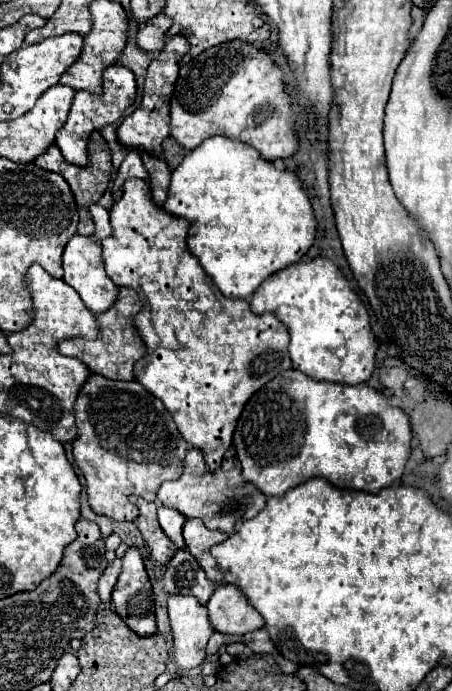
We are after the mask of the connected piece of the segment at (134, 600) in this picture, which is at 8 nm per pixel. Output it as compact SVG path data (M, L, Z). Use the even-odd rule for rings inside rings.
M129 548L121 560L123 570L111 594L113 610L137 636L153 636L157 628L151 602L151 582L147 578L141 554L137 548Z

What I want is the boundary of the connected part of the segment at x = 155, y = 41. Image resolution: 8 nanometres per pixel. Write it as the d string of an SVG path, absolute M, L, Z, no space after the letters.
M161 12L157 14L153 20L145 22L137 34L137 46L139 50L147 52L147 54L155 54L161 52L161 48L165 46L165 32L169 28L169 18Z

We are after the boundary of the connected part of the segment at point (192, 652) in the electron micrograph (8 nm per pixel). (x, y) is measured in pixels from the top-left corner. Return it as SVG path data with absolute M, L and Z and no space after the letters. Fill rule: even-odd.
M169 596L167 612L173 636L173 660L177 668L197 668L205 660L207 640L215 632L207 618L207 608L193 596Z

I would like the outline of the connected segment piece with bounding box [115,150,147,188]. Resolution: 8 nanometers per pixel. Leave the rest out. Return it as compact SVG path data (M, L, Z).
M131 150L131 152L125 156L125 160L121 162L119 172L117 172L117 178L115 178L115 188L121 188L123 182L129 180L129 178L143 178L143 180L147 180L147 172L145 172L145 168L143 168L141 156L139 156L135 150Z

